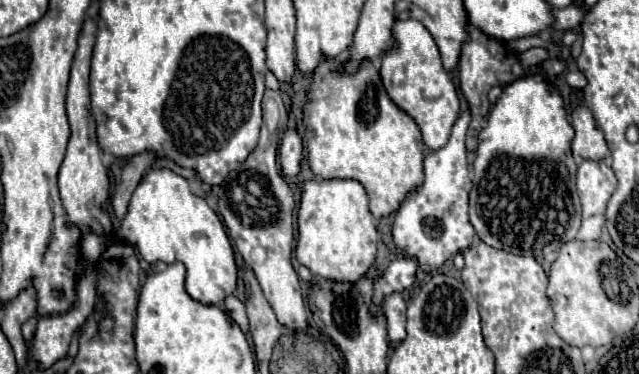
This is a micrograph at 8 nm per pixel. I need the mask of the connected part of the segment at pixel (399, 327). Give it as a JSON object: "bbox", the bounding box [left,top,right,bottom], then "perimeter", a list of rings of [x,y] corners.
{"bbox":[385,293,405,341],"perimeter":[[[391,293],[385,303],[385,317],[387,317],[387,335],[391,341],[403,341],[405,339],[405,299],[401,293]]]}

